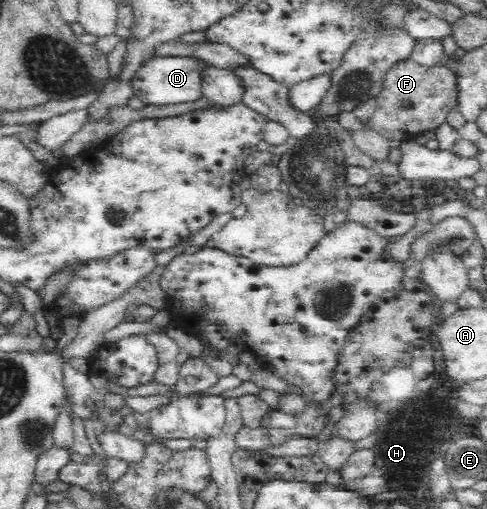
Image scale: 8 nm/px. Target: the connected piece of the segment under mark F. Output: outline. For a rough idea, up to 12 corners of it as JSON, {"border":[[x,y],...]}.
{"border":[[392,65],[364,122],[385,138],[435,130],[458,107],[457,73]]}

